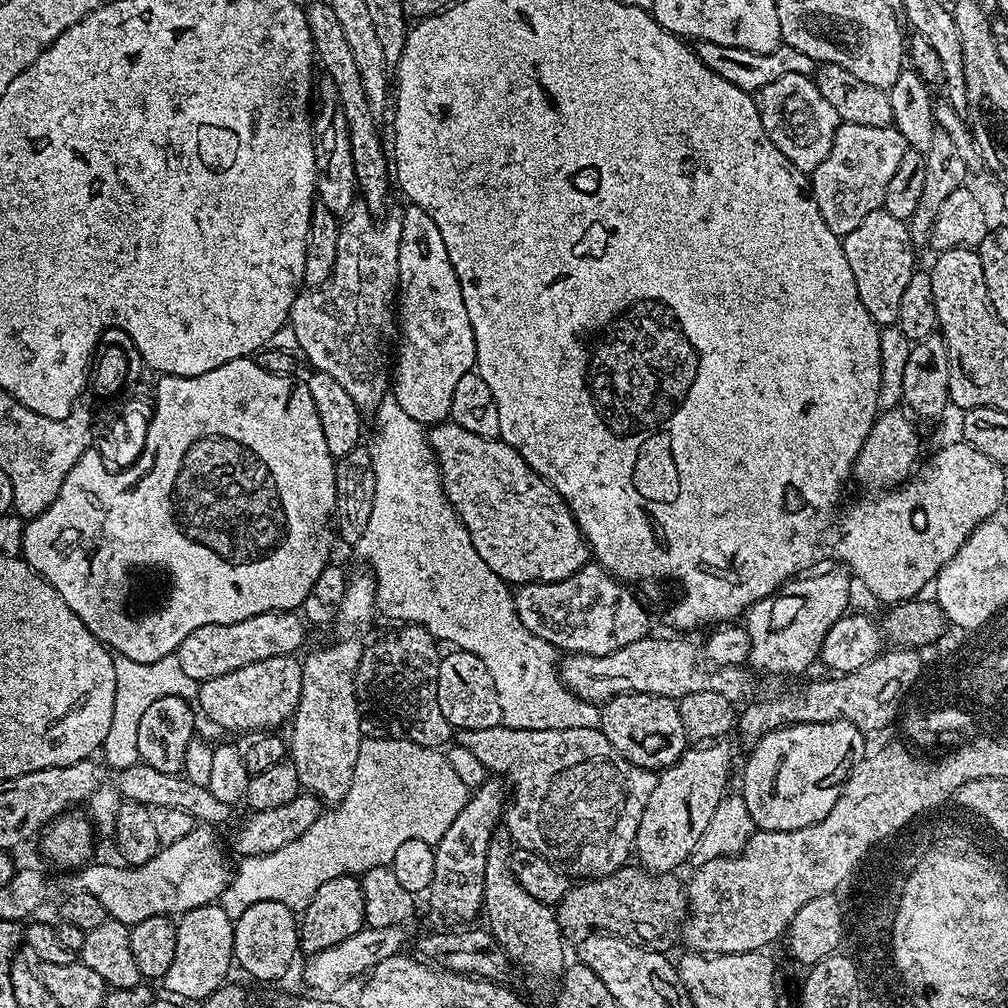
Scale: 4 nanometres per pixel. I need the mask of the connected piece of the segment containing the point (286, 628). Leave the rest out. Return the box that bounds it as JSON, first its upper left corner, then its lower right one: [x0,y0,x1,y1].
[174,611,306,682]

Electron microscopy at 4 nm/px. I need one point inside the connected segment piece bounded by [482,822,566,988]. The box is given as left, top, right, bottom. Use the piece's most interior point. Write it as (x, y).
(528, 931)

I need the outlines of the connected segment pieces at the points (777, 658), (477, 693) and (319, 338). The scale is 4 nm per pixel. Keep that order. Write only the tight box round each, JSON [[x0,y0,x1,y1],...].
[[746,567,849,676],[438,652,506,730],[290,202,402,413]]

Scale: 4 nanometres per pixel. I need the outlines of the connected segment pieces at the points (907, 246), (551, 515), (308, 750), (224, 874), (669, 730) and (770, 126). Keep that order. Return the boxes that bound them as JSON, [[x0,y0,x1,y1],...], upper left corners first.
[[842,211,917,326],[428,422,589,586],[290,636,365,806],[64,823,233,925],[599,692,690,770],[754,74,842,174]]

